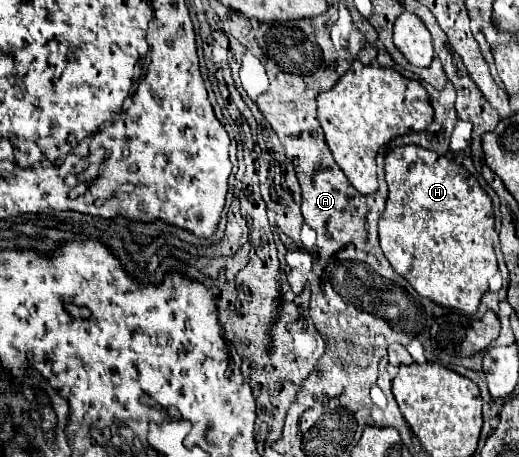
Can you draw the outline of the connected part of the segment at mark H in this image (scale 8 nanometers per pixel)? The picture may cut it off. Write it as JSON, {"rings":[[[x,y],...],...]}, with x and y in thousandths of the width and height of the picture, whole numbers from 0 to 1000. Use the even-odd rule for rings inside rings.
{"rings":[[[782,317],[751,328],[740,346],[742,394],[748,405],[744,457],[728,484],[732,540],[767,602],[836,663],[867,676],[882,676],[898,689],[921,681],[925,654],[936,641],[948,602],[956,602],[956,554],[952,554],[952,466],[948,435],[925,409],[921,392],[902,379],[890,361],[825,330],[805,317]]]}

